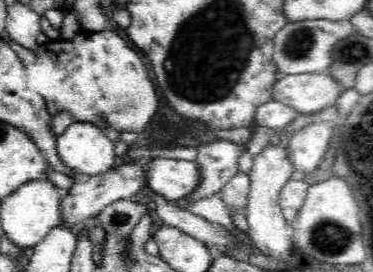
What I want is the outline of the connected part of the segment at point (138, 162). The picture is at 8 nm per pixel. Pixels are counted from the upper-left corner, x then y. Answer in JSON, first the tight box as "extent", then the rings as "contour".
{"extent":[61,158,152,229],"contour":[[[152,158],[132,159],[131,162],[112,167],[107,173],[92,176],[86,181],[75,182],[61,200],[62,226],[76,229],[92,224],[105,206],[122,198],[129,199],[130,196],[136,194],[146,185],[146,173],[144,172],[152,160]]]}

